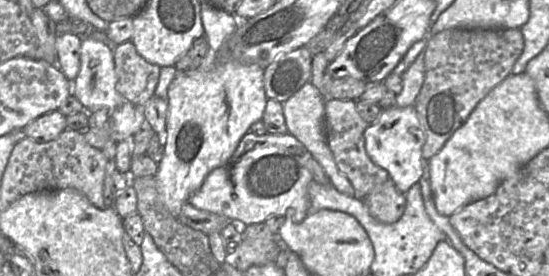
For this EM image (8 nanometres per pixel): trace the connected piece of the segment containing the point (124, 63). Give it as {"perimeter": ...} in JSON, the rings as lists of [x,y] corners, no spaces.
{"perimeter":[[[131,41],[113,48],[116,90],[131,104],[145,105],[155,94],[160,66],[144,59]]]}

